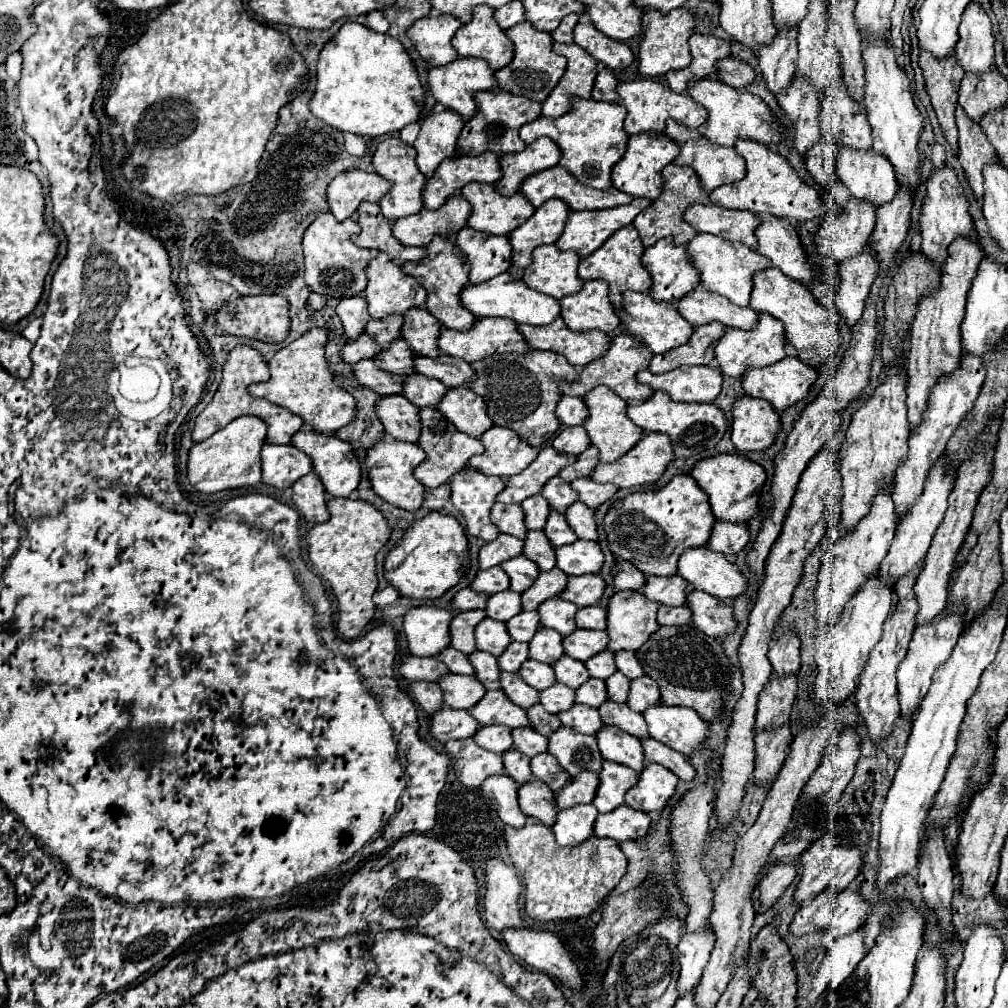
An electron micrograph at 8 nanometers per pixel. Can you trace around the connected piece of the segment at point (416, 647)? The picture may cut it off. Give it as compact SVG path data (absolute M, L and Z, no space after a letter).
M413 606L403 618L409 652L415 656L435 656L449 646L449 622L453 614L437 606Z

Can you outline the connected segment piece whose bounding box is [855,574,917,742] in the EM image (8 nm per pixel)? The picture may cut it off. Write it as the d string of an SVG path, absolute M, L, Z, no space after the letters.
M911 574L911 578L903 578L903 582L899 582L899 586L895 586L891 614L887 616L887 622L883 624L883 638L871 650L867 670L859 676L859 684L857 684L857 690L855 690L855 706L861 714L861 720L867 728L867 732L869 732L869 736L873 738L873 742L885 740L887 736L891 736L893 726L899 720L895 674L897 674L899 664L907 656L907 646L909 646L911 636L913 636L913 618L915 618L915 610L917 610L915 594L913 594L915 576L917 574Z

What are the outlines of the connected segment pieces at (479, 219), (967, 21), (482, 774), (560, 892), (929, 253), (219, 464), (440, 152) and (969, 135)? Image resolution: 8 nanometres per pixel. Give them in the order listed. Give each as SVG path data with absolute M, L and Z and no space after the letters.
M469 182L461 188L461 196L471 204L471 218L467 220L467 226L487 234L507 236L535 212L521 192L501 196L491 184Z
M971 2L963 12L955 60L967 74L987 74L993 66L993 34L989 16Z
M471 738L449 740L445 742L445 750L451 756L457 780L471 790L477 790L487 776L503 772L501 754L479 748Z
M527 818L523 828L505 828L505 842L511 856L513 866L521 874L521 882L525 888L525 916L533 920L563 920L563 918L575 918L575 916L589 916L603 900L605 896L619 884L627 870L627 858L619 850L617 842L611 838L597 838L591 836L579 846L559 846L553 838L553 832L549 826L541 824L539 820Z
M951 168L943 170L933 170L931 178L927 182L927 198L921 208L921 236L923 236L923 254L935 264L937 268L943 268L947 262L947 248L949 244L959 238L959 236L971 236L973 230L973 220L967 212L969 202L965 198L965 192Z
M239 416L231 420L225 428L217 430L211 438L197 442L189 450L187 478L203 494L213 494L219 490L253 486L261 482L261 460L259 450L265 444L267 426L257 416Z
M449 108L423 118L413 148L417 150L417 166L425 176L431 176L443 158L455 154L455 142L461 128L463 118Z
M957 106L957 128L959 128L959 162L965 168L967 182L981 202L983 198L983 168L997 160L993 146L987 142L979 124L971 122L967 114Z

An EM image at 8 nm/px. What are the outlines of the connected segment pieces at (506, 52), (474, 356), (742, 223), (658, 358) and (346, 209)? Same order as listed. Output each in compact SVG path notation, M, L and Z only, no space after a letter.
M477 6L473 10L473 20L455 32L453 48L459 56L487 60L491 70L507 66L513 58L513 42L493 22L493 10L489 6Z
M475 318L475 324L469 330L463 332L455 332L449 328L441 328L439 332L439 350L461 358L465 362L473 362L479 358L487 358L495 352L515 352L515 354L523 354L527 352L527 344L523 340L523 336L517 330L517 324L511 322L509 318Z
M691 204L683 218L697 230L709 232L727 240L743 242L749 248L757 248L757 238L753 234L759 226L759 216L747 210L729 210L717 204Z
M707 322L705 326L695 326L691 338L665 352L665 354L655 354L649 362L649 370L653 374L663 374L667 370L679 368L679 366L689 366L689 364L709 364L715 358L713 354L707 354L709 346L715 344L723 336L723 326L719 322Z
M363 170L341 172L327 186L329 212L337 220L351 218L363 200L379 202L379 198L387 194L389 188L391 188L389 182L375 172Z

